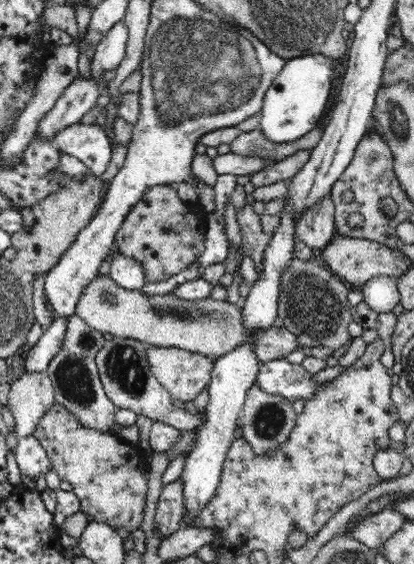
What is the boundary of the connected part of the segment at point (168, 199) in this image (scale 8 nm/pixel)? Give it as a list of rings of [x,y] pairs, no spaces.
[[[151,187],[151,191],[131,207],[115,235],[115,245],[121,255],[139,261],[149,281],[169,281],[173,275],[199,261],[205,251],[205,229],[199,227],[199,219],[187,219],[187,215],[191,215],[191,209],[179,199],[175,187]]]

